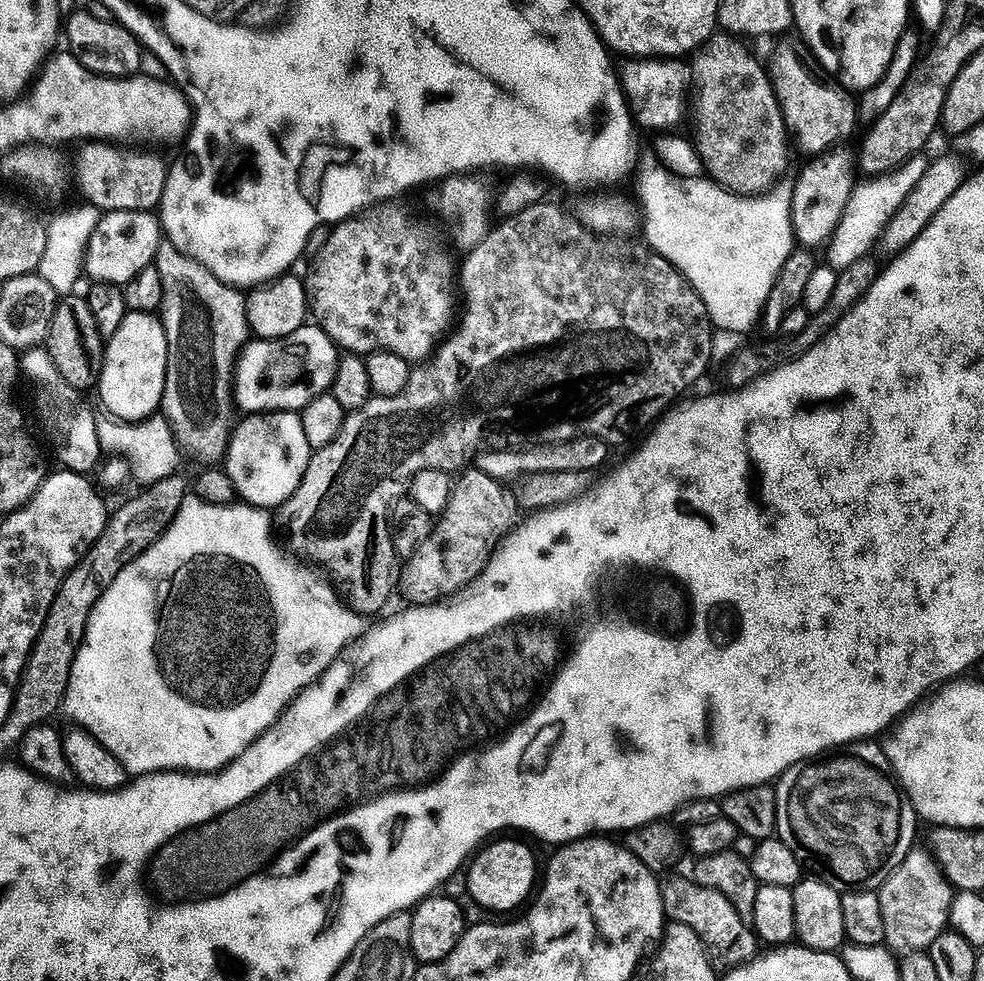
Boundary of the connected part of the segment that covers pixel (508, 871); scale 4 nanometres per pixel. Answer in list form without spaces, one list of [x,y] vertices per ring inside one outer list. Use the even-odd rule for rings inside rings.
[[[499,840],[492,842],[497,844],[489,843],[475,853],[467,869],[468,892],[482,907],[492,912],[512,912],[528,895],[531,897],[537,887],[536,856],[520,840]]]

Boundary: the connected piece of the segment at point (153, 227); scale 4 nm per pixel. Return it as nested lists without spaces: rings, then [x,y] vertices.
[[[155,211],[106,212],[88,244],[86,276],[89,281],[127,286],[142,270],[153,267],[162,243],[162,221]]]

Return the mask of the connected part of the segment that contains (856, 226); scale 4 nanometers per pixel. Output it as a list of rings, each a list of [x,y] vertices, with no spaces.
[[[918,154],[905,161],[898,169],[881,176],[871,177],[863,181],[862,186],[858,188],[856,186],[851,191],[841,222],[827,247],[829,267],[837,272],[843,272],[857,265],[870,254],[868,252],[879,243],[887,225],[902,209],[928,173],[930,162],[925,158],[925,155]]]

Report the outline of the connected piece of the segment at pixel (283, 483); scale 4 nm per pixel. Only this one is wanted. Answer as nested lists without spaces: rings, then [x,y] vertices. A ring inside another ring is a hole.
[[[298,412],[248,414],[237,423],[226,457],[226,471],[245,505],[261,510],[282,507],[298,490],[314,453],[306,442],[304,418]]]

